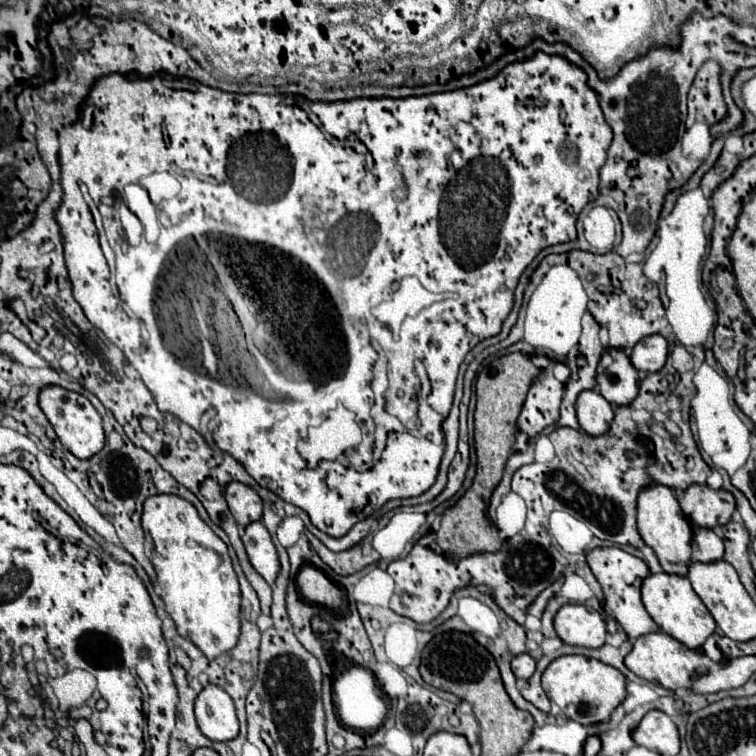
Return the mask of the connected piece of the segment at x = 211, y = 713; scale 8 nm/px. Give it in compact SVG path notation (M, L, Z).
M205 685L195 699L197 725L213 741L229 741L239 733L233 699L217 685Z

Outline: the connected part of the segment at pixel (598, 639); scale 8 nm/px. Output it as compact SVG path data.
M567 603L555 615L555 631L561 641L579 647L601 647L607 627L599 611L587 605Z

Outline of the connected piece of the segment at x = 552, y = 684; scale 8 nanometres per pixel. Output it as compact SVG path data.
M583 655L557 657L543 671L541 681L547 697L559 705L565 717L581 725L607 723L613 709L625 699L625 675L599 659L587 659Z

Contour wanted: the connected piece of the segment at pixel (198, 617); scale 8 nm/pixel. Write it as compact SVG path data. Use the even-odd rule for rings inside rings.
M161 493L143 503L141 525L153 539L151 563L163 593L165 611L177 625L177 633L193 641L209 659L233 649L239 639L239 581L227 553L227 545L199 517L197 509L179 495Z

